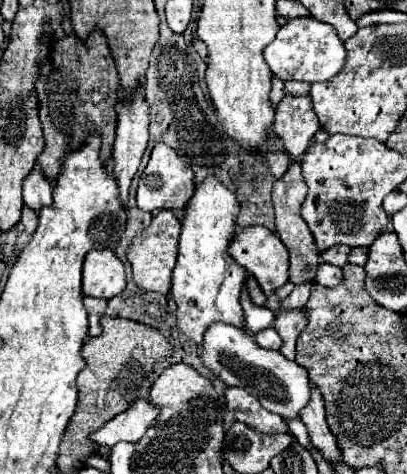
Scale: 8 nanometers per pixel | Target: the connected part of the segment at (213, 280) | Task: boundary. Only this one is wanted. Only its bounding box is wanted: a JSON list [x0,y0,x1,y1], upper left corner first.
[172,175,248,347]

